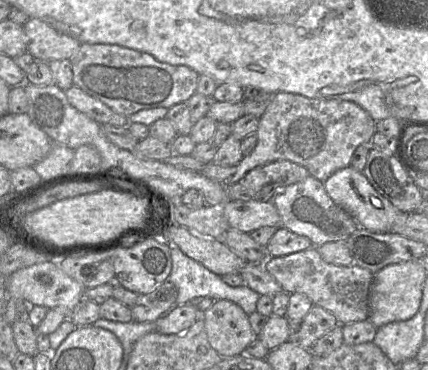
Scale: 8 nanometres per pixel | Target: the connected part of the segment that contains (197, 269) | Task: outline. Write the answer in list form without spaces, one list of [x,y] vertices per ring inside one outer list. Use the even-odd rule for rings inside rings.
[[[170,244],[170,255],[172,259],[172,269],[168,280],[175,285],[178,292],[176,305],[183,305],[195,297],[210,297],[214,300],[230,300],[239,305],[248,316],[257,311],[256,306],[260,294],[252,290],[246,284],[238,287],[229,286],[219,275],[185,255],[176,245]]]

